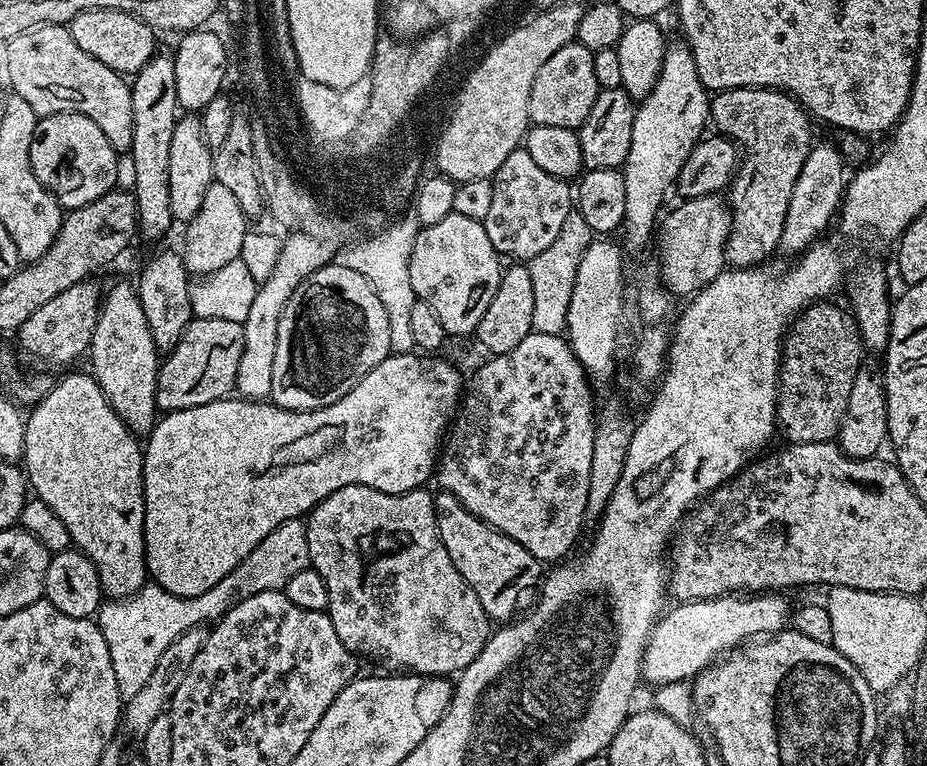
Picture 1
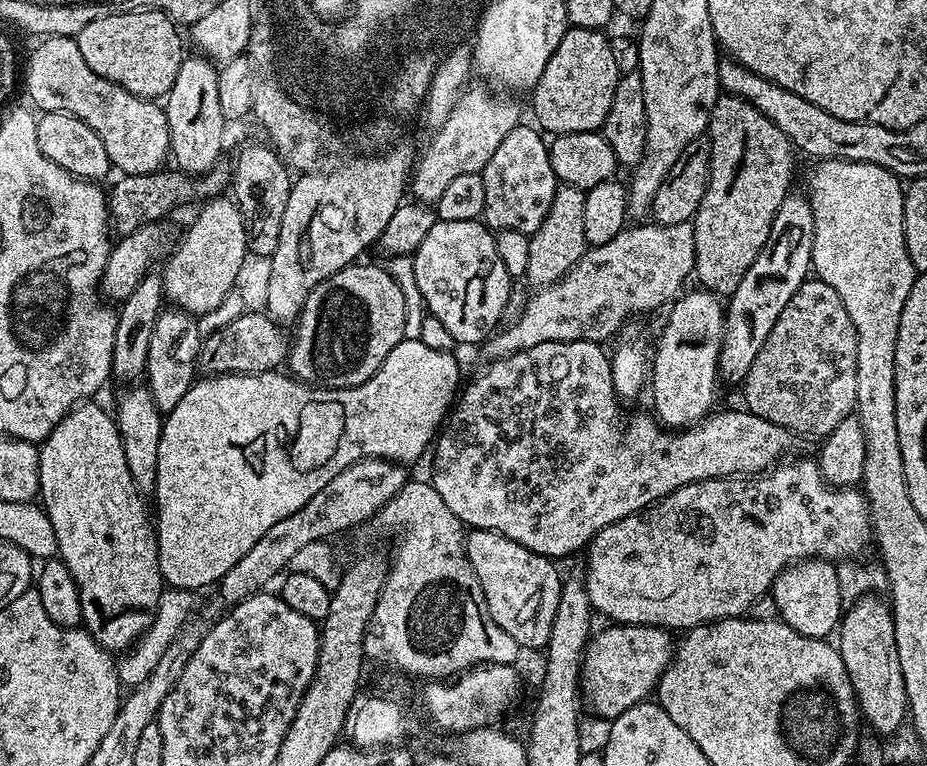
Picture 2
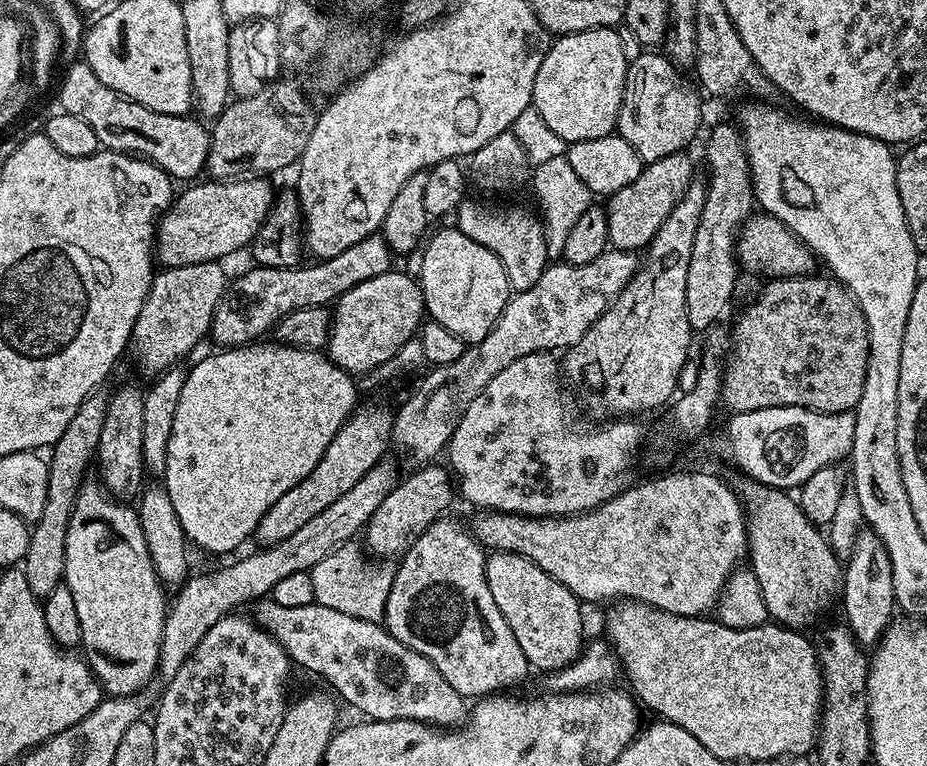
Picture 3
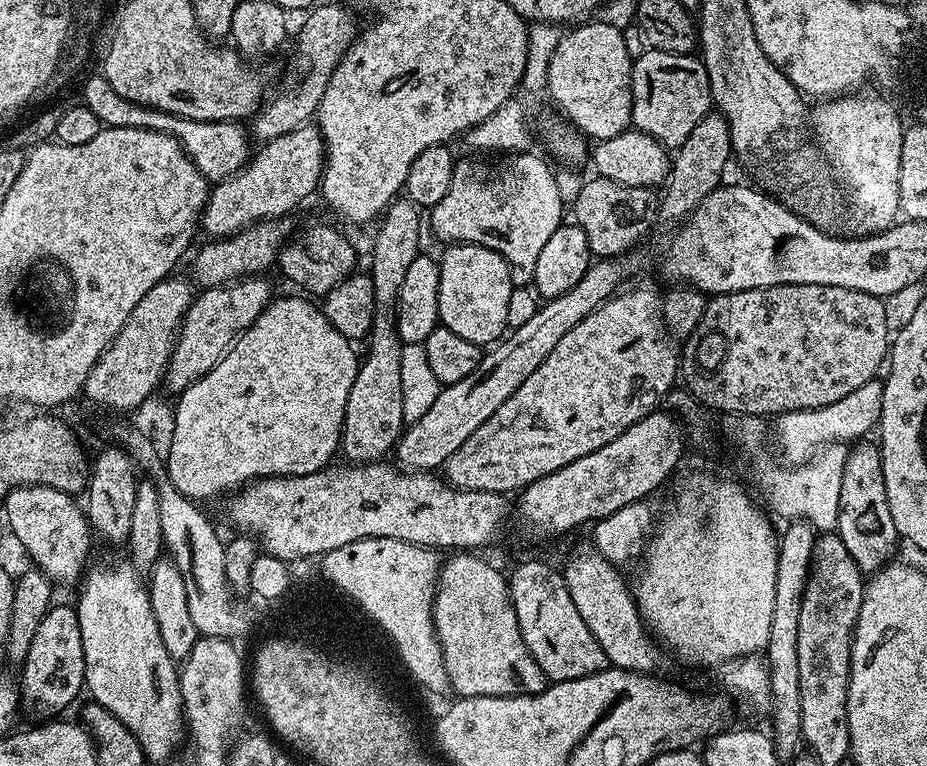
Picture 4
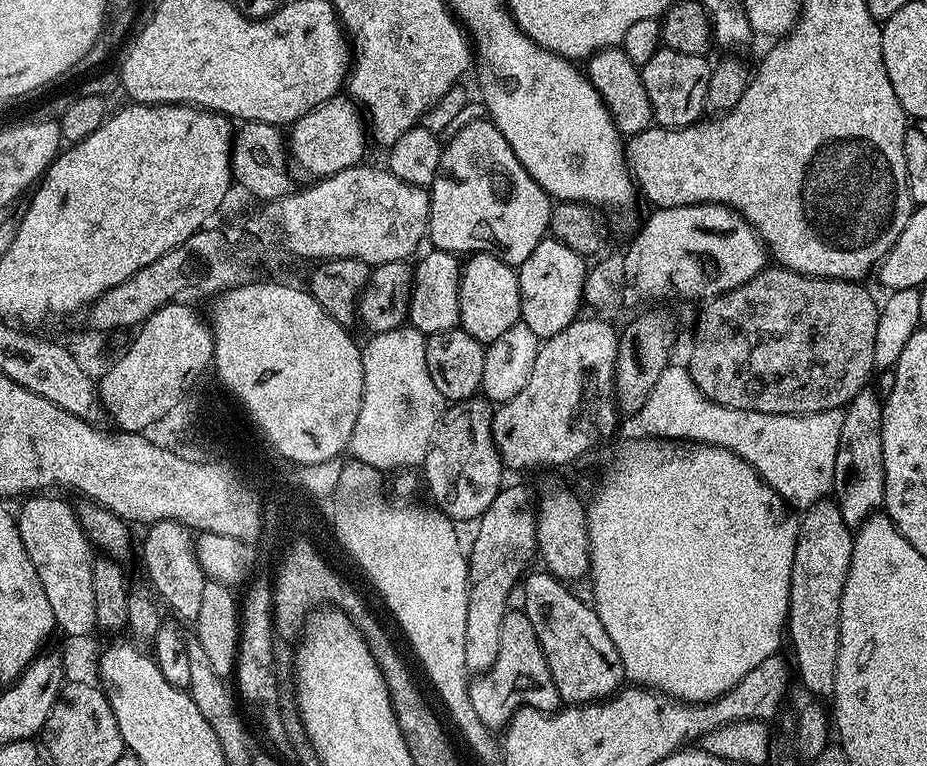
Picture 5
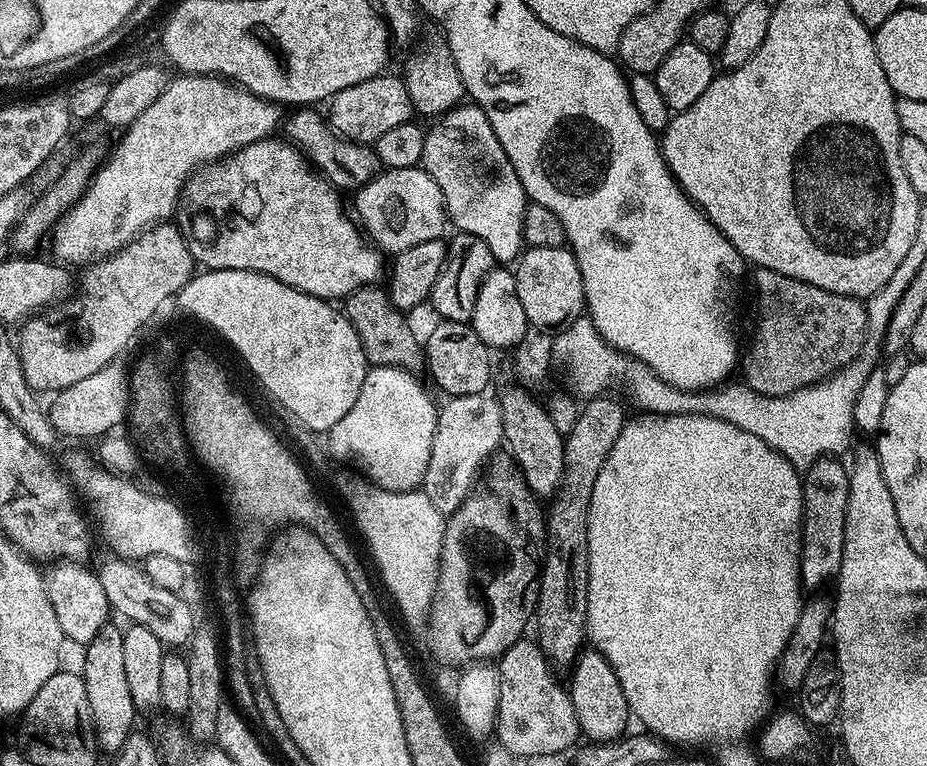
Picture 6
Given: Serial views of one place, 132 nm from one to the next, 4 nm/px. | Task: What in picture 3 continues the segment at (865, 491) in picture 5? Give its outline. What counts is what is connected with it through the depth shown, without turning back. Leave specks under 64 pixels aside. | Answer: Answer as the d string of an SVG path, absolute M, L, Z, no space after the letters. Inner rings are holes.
M862 530L854 542L854 551L843 565L842 602L849 630L862 646L875 646L884 637L884 632L897 611L894 594L894 570L890 554L882 546L882 538L871 530Z

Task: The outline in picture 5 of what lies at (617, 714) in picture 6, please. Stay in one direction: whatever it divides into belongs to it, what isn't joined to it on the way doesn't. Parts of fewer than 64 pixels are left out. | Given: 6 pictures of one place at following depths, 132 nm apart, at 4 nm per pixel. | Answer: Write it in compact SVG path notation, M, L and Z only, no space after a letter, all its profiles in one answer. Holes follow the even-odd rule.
M539 570L529 571L523 577L524 604L522 611L534 626L534 634L538 634L538 642L546 654L546 662L550 666L550 674L554 678L554 686L558 690L561 701L571 702L579 706L595 701L605 694L612 694L625 683L624 663L614 646L610 642L610 634L606 634L606 626L602 626L602 618L598 618L595 607L591 603L583 604L565 581L556 579L551 572Z

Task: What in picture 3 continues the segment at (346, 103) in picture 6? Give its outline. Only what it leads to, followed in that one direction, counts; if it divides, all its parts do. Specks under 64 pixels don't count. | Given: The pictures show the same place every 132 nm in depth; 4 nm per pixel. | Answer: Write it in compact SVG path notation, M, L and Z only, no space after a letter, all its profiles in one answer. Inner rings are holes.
M252 174L247 178L233 178L230 180L217 180L215 178L205 179L205 184L200 184L201 182L193 183L184 193L177 195L173 199L172 207L168 209L160 218L160 223L154 232L154 256L157 261L161 260L161 265L164 268L177 268L178 266L194 266L198 262L210 262L211 260L220 261L226 254L231 254L234 251L240 249L247 249L252 243L252 239L258 234L258 230L263 226L266 214L272 209L272 202L274 199L274 187L272 188L271 179L265 178L260 174Z

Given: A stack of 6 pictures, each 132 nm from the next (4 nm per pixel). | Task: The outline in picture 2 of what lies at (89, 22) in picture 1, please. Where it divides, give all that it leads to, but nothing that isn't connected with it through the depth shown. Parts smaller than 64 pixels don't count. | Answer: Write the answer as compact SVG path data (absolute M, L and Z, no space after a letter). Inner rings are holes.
M113 12L82 26L74 39L78 50L82 50L82 58L86 58L86 66L90 66L94 74L104 76L143 100L156 100L167 97L185 58L186 49L179 31L176 21L164 12Z

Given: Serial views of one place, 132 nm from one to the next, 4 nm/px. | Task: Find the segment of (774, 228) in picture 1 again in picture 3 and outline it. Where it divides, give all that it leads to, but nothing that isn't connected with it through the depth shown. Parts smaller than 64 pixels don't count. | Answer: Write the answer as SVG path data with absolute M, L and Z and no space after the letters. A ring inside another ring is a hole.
M735 123L720 124L708 136L708 176L706 175L706 202L702 206L702 218L698 222L698 234L694 234L694 251L690 253L690 270L686 277L686 318L697 333L704 334L721 323L724 311L732 304L736 292L736 237L743 221L754 212L752 171L744 149L744 137Z

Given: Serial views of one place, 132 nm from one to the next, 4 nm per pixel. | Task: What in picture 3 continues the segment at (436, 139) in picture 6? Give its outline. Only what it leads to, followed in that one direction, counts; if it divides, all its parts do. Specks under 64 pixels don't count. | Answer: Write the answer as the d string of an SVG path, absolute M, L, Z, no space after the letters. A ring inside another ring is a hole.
M465 199L454 213L454 226L466 238L474 238L478 246L486 246L502 262L508 275L508 287L513 293L525 292L542 278L550 263L547 238L541 217L524 208L503 208L500 204L483 204L480 200Z

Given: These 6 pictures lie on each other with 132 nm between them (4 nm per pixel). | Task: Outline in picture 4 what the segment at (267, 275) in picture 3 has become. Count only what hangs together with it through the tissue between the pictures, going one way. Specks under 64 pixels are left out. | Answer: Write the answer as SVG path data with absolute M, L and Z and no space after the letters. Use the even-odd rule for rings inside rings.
M263 275L249 276L231 284L203 289L193 297L193 302L180 325L176 347L165 372L164 384L173 394L185 391L214 368L247 328L252 325L274 299L270 285Z

